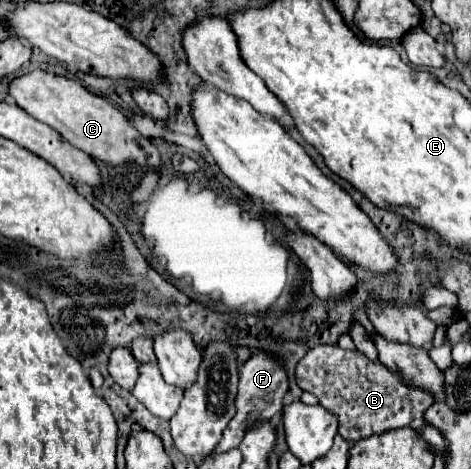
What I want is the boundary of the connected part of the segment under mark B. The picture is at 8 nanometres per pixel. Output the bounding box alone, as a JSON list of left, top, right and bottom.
[297,345,435,441]

